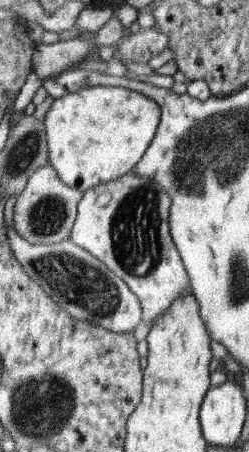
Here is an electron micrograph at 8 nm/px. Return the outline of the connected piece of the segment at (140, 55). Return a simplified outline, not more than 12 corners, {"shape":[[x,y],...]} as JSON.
{"shape":[[155,26],[124,37],[115,58],[149,64],[169,48],[167,36]]}

